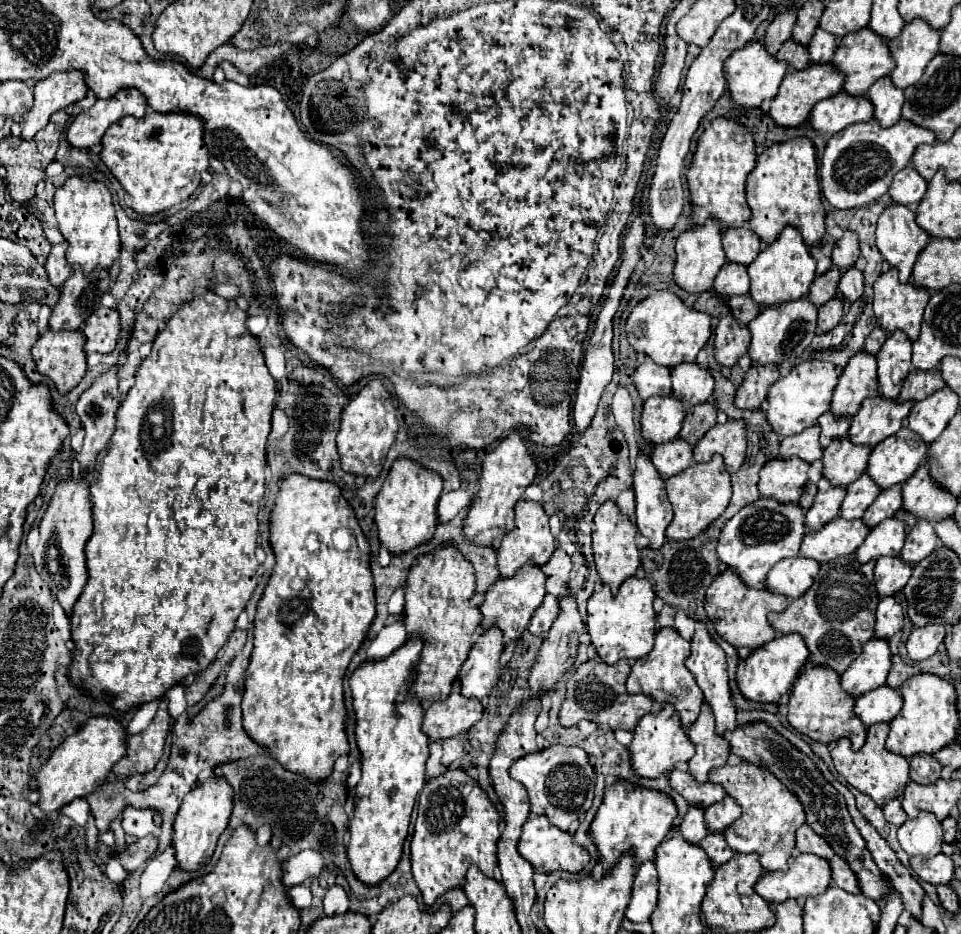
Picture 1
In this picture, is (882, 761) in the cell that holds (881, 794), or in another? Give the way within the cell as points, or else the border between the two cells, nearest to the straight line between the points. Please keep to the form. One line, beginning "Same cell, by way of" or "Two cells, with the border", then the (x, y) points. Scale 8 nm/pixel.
Same cell, by way of (881, 778)

